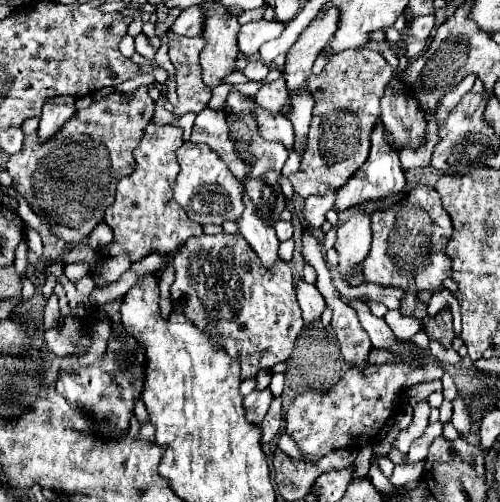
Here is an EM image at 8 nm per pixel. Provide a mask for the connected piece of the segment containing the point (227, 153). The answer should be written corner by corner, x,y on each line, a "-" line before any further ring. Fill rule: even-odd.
205,108
201,114
197,114
193,132
191,132
191,142
201,142
207,144
219,158
229,166
229,170
243,180
245,178
245,164
237,156
233,142
229,140
229,130
225,124
225,112
223,110
213,110

